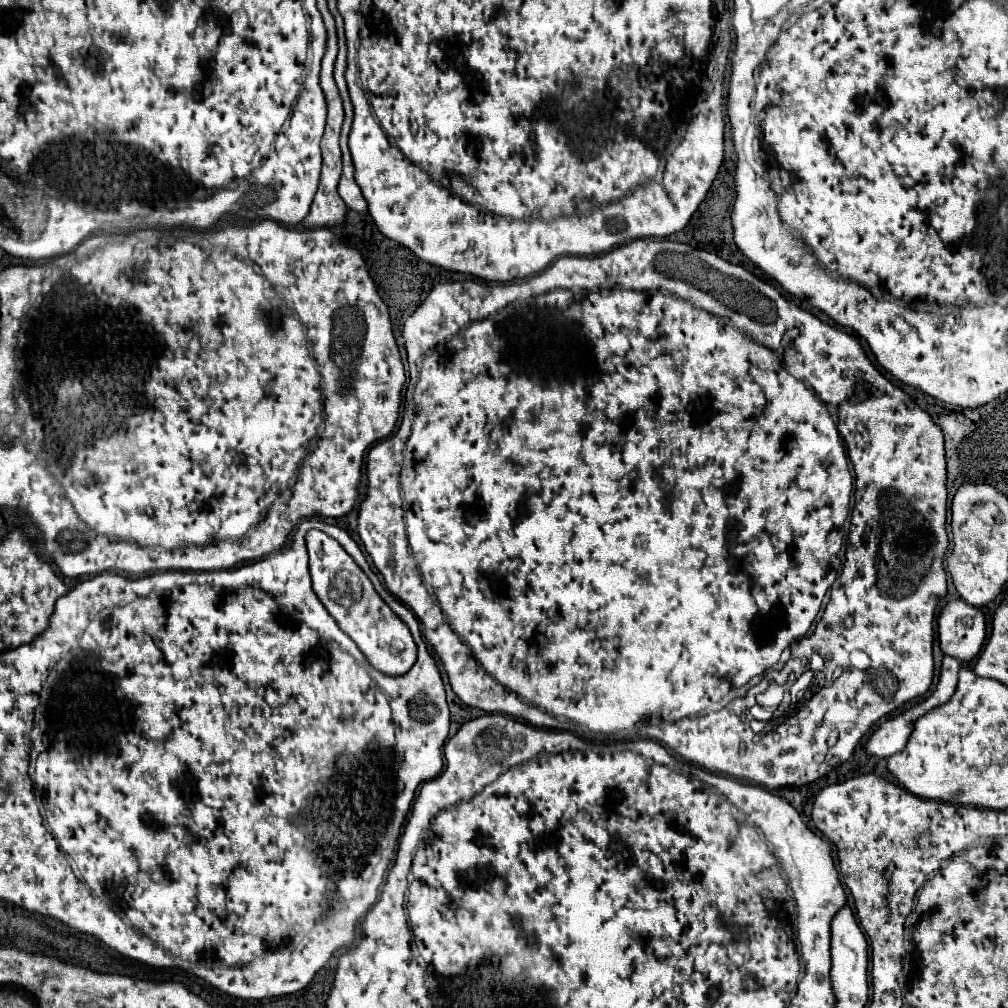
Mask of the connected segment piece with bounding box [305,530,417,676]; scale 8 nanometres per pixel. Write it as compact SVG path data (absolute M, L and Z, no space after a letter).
M309 530L305 536L309 550L309 570L313 578L313 590L329 614L337 620L339 628L359 646L373 668L383 674L401 676L411 670L417 660L417 646L403 620L381 600L371 580L355 564L355 560L343 550L343 546L321 530Z

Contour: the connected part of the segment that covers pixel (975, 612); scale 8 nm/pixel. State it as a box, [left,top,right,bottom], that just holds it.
[937,598,985,662]

